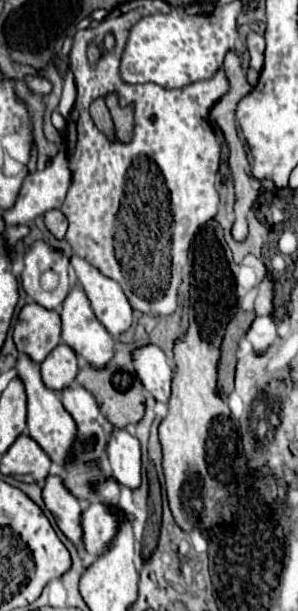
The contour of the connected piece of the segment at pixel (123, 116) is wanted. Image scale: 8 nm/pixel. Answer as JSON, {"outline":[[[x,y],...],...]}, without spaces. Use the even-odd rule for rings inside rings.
{"outline":[[[110,93],[105,97],[106,105],[110,111],[113,124],[115,124],[115,134],[119,140],[127,142],[131,138],[131,130],[133,130],[134,114],[133,104],[127,108],[121,108],[118,105],[117,93]]]}

